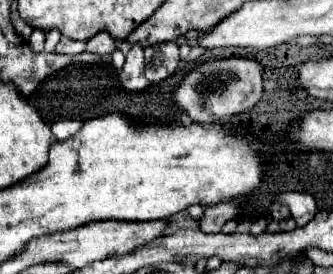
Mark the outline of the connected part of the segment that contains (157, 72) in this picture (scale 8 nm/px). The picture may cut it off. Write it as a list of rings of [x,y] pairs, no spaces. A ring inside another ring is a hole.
[[[158,42],[146,48],[146,78],[158,84],[172,76],[180,64],[180,48],[176,42]]]

